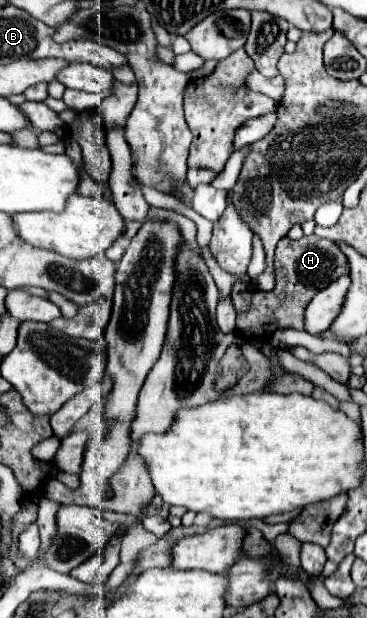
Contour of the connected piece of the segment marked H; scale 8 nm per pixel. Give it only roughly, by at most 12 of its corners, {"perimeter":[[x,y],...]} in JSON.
{"perimeter":[[283,238],[277,286],[237,316],[245,338],[303,330],[311,298],[349,264],[331,240]]}

